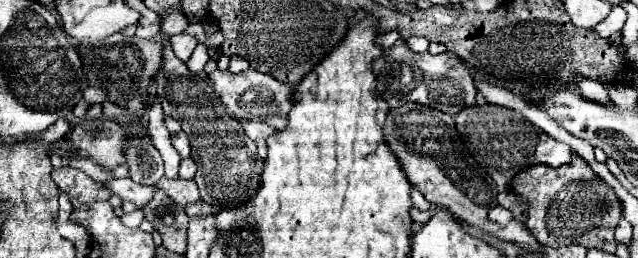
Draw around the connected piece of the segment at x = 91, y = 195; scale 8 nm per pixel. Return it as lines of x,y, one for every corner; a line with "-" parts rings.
74,167
54,169
52,179
56,181
60,191
66,191
70,195
74,209
78,209
78,205
92,205
94,201
108,201
112,197
104,183
96,183
84,171

